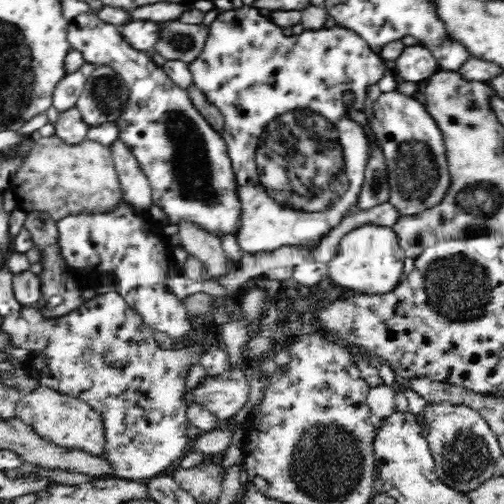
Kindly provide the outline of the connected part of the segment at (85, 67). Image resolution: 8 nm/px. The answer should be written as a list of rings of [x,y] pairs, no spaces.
[[[85,62],[76,72],[67,74],[57,84],[57,88],[53,92],[53,106],[59,113],[75,106],[88,77],[96,70],[96,67],[96,64]]]

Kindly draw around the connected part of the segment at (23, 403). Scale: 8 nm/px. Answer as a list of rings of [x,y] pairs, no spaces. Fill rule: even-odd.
[[[39,386],[24,393],[16,405],[15,417],[24,421],[34,434],[63,450],[78,450],[91,455],[102,455],[105,430],[102,416],[80,399],[62,395],[48,387]]]

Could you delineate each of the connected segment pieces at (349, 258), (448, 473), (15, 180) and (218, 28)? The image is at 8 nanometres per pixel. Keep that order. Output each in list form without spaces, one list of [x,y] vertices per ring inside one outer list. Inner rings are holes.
[[[364,225],[342,237],[338,254],[327,265],[334,285],[354,290],[360,295],[386,295],[405,278],[406,257],[392,227]]]
[[[448,403],[428,404],[418,415],[422,436],[428,441],[431,455],[435,460],[435,472],[442,483],[458,492],[469,493],[478,488],[486,478],[493,476],[496,461],[503,455],[499,440],[484,417],[466,405]]]
[[[57,135],[50,137],[34,137],[34,144],[22,160],[19,168],[12,176],[9,189],[14,194],[17,209],[30,212],[46,212],[56,222],[68,216],[100,216],[114,212],[121,202],[119,177],[114,165],[113,154],[110,148],[97,141],[84,141],[70,145]]]
[[[244,5],[244,6],[242,6],[242,8],[231,9],[231,10],[216,9],[216,13],[214,16],[214,22],[210,22],[210,24],[208,25],[208,36],[206,36],[206,40],[204,42],[202,52],[198,55],[198,58],[196,58],[196,60],[193,60],[189,64],[189,69],[193,76],[193,84],[196,85],[207,96],[207,99],[210,102],[212,102],[212,104],[216,105],[220,109],[220,112],[222,112],[222,114],[224,115],[224,118],[225,118],[225,124],[224,124],[224,128],[223,128],[221,134],[224,137],[224,141],[226,142],[230,159],[232,160],[232,165],[234,166],[234,173],[236,173],[236,181],[238,181],[237,189],[238,189],[238,192],[240,192],[240,198],[242,200],[242,209],[245,210],[245,215],[242,216],[241,234],[237,236],[238,244],[242,247],[242,250],[245,250],[246,253],[274,252],[274,251],[277,251],[279,248],[282,248],[285,246],[296,246],[296,247],[304,247],[304,249],[308,249],[308,254],[310,254],[310,252],[313,252],[313,250],[318,246],[318,243],[322,242],[323,238],[326,235],[329,235],[329,232],[334,227],[337,227],[338,225],[340,225],[340,222],[342,222],[342,219],[345,219],[346,217],[350,217],[350,216],[352,216],[352,213],[354,211],[358,211],[358,198],[360,198],[360,196],[361,196],[362,185],[365,183],[365,178],[366,178],[365,171],[366,171],[366,168],[369,167],[370,155],[372,155],[374,152],[374,146],[373,146],[373,144],[370,144],[370,140],[368,140],[368,136],[366,136],[366,132],[364,132],[365,128],[361,124],[358,124],[353,119],[353,117],[350,116],[350,111],[345,106],[345,103],[342,100],[342,96],[343,96],[344,92],[352,93],[355,96],[354,102],[352,104],[352,110],[356,110],[356,111],[364,110],[364,108],[365,108],[364,102],[366,102],[366,90],[368,90],[368,86],[374,86],[374,84],[376,84],[378,82],[378,80],[382,80],[382,76],[384,76],[384,72],[386,72],[386,70],[388,70],[388,67],[391,67],[391,65],[386,63],[385,60],[378,53],[374,52],[373,49],[370,48],[370,45],[364,40],[364,38],[362,38],[357,32],[354,32],[352,28],[344,28],[343,26],[336,24],[327,29],[322,28],[322,29],[318,29],[315,31],[305,30],[301,34],[298,34],[298,35],[293,34],[293,35],[289,36],[281,26],[278,26],[272,20],[269,20],[266,16],[264,16],[260,12],[258,12],[258,9],[256,9],[254,7],[248,7],[248,6]],[[294,108],[310,108],[310,110],[314,110],[314,112],[318,112],[318,114],[320,114],[320,116],[324,116],[324,118],[328,118],[328,120],[330,120],[330,122],[332,122],[332,124],[334,124],[334,126],[336,126],[336,130],[338,130],[338,132],[340,132],[340,145],[337,141],[338,132],[336,130],[323,127],[322,132],[317,132],[317,131],[319,131],[318,130],[319,126],[317,126],[316,124],[313,124],[312,122],[310,124],[308,123],[307,125],[300,125],[301,124],[300,118],[302,116],[303,111],[295,110],[295,111],[288,112],[288,110],[294,110]],[[341,146],[342,146],[342,148],[344,148],[344,160],[346,160],[346,174],[348,174],[348,178],[350,178],[350,190],[348,190],[349,182],[348,182],[348,179],[343,170],[344,164],[343,164],[343,161],[341,158]]]

